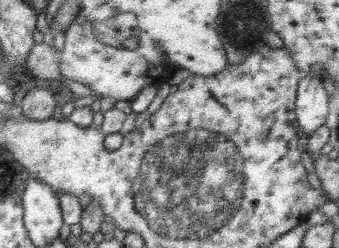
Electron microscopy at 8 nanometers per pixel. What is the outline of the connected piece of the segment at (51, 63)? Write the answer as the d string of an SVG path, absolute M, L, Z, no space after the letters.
M35 43L29 53L26 66L33 75L44 83L58 82L60 79L60 57L54 46Z

